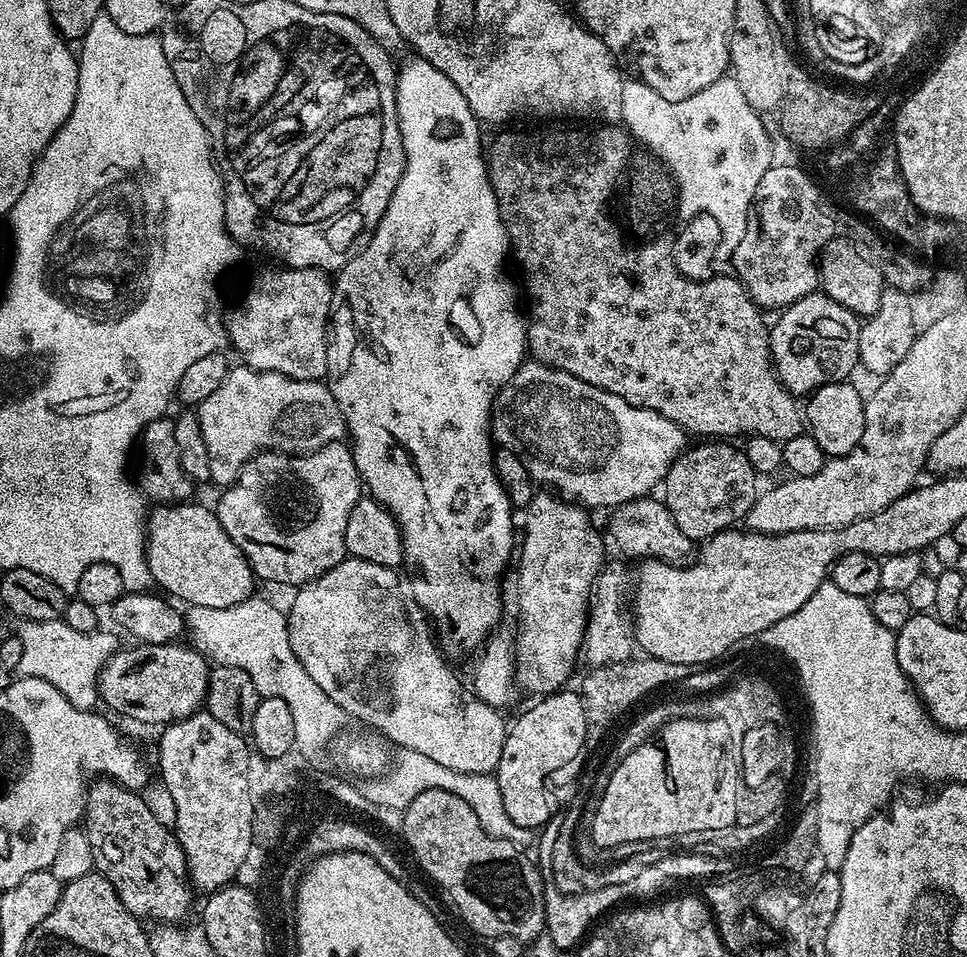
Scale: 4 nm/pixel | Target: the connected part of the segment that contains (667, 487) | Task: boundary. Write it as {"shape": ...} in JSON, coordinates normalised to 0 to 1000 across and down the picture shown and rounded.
{"shape":[[[724,462],[721,468],[713,467],[691,488],[691,493],[685,503],[685,521],[693,533],[701,554],[709,558],[717,566],[727,566],[738,558],[751,556],[754,552],[764,549],[772,540],[778,527],[783,520],[784,494],[776,479],[769,473],[768,467],[760,466],[757,462]]]}

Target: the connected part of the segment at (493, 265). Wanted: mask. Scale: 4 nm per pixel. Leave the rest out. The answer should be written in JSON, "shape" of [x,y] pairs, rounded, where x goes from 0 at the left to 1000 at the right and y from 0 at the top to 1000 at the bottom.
{"shape":[[[430,56],[430,57],[427,57],[427,59],[426,59],[426,60],[425,60],[425,61],[426,61],[426,62],[427,62],[427,63],[422,63],[422,64],[420,64],[420,65],[419,65],[419,67],[418,67],[418,68],[416,68],[416,69],[415,69],[415,68],[413,68],[413,71],[412,71],[412,74],[411,74],[411,76],[410,76],[410,121],[411,121],[411,122],[412,122],[412,132],[413,132],[413,133],[414,133],[414,139],[415,139],[415,140],[416,140],[416,153],[417,153],[417,154],[418,154],[418,181],[416,181],[416,183],[414,183],[414,189],[413,189],[413,190],[412,190],[412,194],[411,194],[411,195],[410,195],[410,197],[408,197],[408,199],[407,199],[407,203],[406,203],[406,204],[405,204],[405,206],[404,206],[404,207],[403,207],[403,211],[402,211],[402,212],[401,212],[401,214],[400,214],[400,215],[399,215],[399,219],[398,219],[398,220],[397,220],[397,222],[396,222],[396,223],[394,223],[394,225],[393,225],[393,229],[392,229],[392,230],[390,230],[390,231],[389,231],[389,233],[388,233],[388,235],[387,235],[387,237],[386,237],[386,238],[385,238],[385,239],[384,239],[384,242],[385,242],[385,241],[386,241],[386,242],[385,242],[385,248],[383,248],[383,249],[382,249],[382,251],[381,251],[381,256],[378,256],[378,257],[377,257],[377,259],[376,259],[376,260],[374,260],[374,261],[373,261],[373,263],[372,263],[372,264],[370,264],[370,265],[369,265],[369,268],[368,268],[368,269],[366,269],[366,268],[367,268],[367,266],[365,266],[365,268],[364,268],[364,269],[363,269],[363,270],[360,270],[360,271],[357,271],[357,273],[356,273],[356,275],[355,275],[355,277],[354,277],[354,279],[353,279],[353,280],[352,280],[352,281],[351,281],[351,283],[349,283],[349,284],[347,284],[347,285],[346,285],[346,288],[345,288],[345,300],[344,300],[344,302],[343,302],[343,320],[342,320],[342,323],[341,323],[341,350],[340,350],[340,353],[339,353],[339,392],[338,392],[338,394],[337,394],[337,400],[338,400],[338,402],[339,402],[339,406],[341,406],[341,408],[342,408],[342,410],[343,410],[343,415],[344,415],[344,416],[345,416],[345,420],[346,420],[346,421],[347,421],[347,423],[349,423],[349,424],[350,424],[350,428],[351,428],[351,429],[352,429],[352,432],[354,432],[354,434],[355,434],[355,435],[356,435],[356,445],[357,445],[357,448],[358,448],[358,451],[359,451],[359,455],[360,455],[360,456],[361,456],[361,457],[362,457],[362,467],[363,467],[363,469],[364,469],[364,478],[365,478],[365,479],[366,479],[366,483],[367,483],[367,484],[368,484],[368,490],[369,490],[369,491],[370,491],[370,495],[371,495],[371,496],[372,496],[372,499],[373,499],[373,503],[374,503],[374,506],[375,506],[375,509],[376,509],[376,510],[377,510],[377,511],[378,511],[378,514],[380,514],[380,517],[382,517],[382,518],[384,518],[384,519],[385,519],[385,521],[386,521],[386,522],[389,522],[389,524],[390,524],[390,525],[391,525],[391,526],[392,526],[392,527],[393,527],[393,528],[394,528],[394,529],[395,529],[395,530],[396,530],[396,531],[397,531],[397,532],[398,532],[398,533],[399,533],[399,534],[401,534],[401,535],[402,535],[402,537],[403,537],[403,538],[405,538],[405,539],[406,539],[406,541],[408,541],[408,542],[410,542],[410,548],[411,548],[411,550],[412,550],[412,551],[413,551],[413,552],[414,552],[414,561],[415,561],[415,562],[416,562],[416,571],[417,571],[417,572],[418,572],[418,584],[417,584],[417,586],[416,586],[416,589],[417,589],[417,592],[418,592],[418,594],[419,594],[419,595],[420,595],[420,594],[421,594],[421,592],[422,592],[422,606],[421,606],[421,602],[420,602],[420,610],[421,610],[421,613],[422,613],[422,610],[423,610],[423,612],[424,612],[424,613],[426,613],[426,623],[427,623],[427,624],[426,624],[426,623],[425,623],[425,626],[426,626],[426,627],[427,627],[427,628],[428,628],[428,631],[429,631],[429,627],[428,627],[428,626],[430,626],[430,631],[431,631],[431,633],[432,633],[432,634],[434,634],[434,635],[435,635],[435,637],[436,637],[436,638],[438,638],[438,639],[440,639],[440,642],[441,642],[441,643],[443,643],[443,644],[444,644],[444,646],[443,646],[443,645],[442,645],[442,647],[443,647],[443,648],[444,648],[444,649],[446,649],[446,651],[447,651],[447,652],[448,652],[448,653],[449,653],[449,660],[450,660],[450,664],[451,664],[451,665],[452,665],[452,666],[453,666],[453,673],[454,673],[454,676],[455,676],[455,677],[456,677],[456,678],[457,678],[457,681],[458,681],[458,684],[459,684],[459,685],[460,685],[460,687],[463,687],[463,688],[468,688],[468,687],[467,687],[467,685],[480,685],[480,684],[482,684],[482,683],[483,683],[483,681],[488,681],[488,680],[489,680],[489,681],[488,681],[488,682],[491,682],[491,681],[492,681],[492,680],[493,680],[493,678],[495,678],[495,677],[496,677],[496,676],[497,676],[497,674],[499,674],[499,672],[501,672],[501,670],[502,670],[502,669],[504,669],[504,668],[505,668],[505,666],[506,666],[506,665],[508,665],[508,664],[510,664],[510,660],[511,660],[511,657],[512,657],[512,656],[509,656],[509,655],[511,655],[511,654],[512,654],[512,652],[513,652],[513,651],[515,651],[515,650],[516,650],[516,648],[517,648],[517,605],[519,605],[519,604],[520,604],[520,602],[521,602],[521,597],[523,597],[523,596],[524,596],[524,594],[525,594],[525,584],[527,584],[527,583],[528,583],[528,581],[529,581],[529,584],[531,584],[531,581],[532,581],[532,564],[531,564],[531,568],[529,568],[529,535],[532,535],[532,529],[531,529],[531,527],[529,527],[529,526],[527,526],[527,525],[526,525],[526,522],[525,522],[525,518],[524,518],[524,516],[523,516],[523,515],[522,515],[522,514],[521,514],[521,509],[520,509],[520,508],[519,508],[519,504],[518,504],[518,503],[517,503],[517,501],[516,501],[516,499],[515,499],[515,495],[514,495],[514,494],[513,494],[513,490],[512,490],[512,488],[511,488],[511,461],[510,461],[510,459],[509,459],[509,457],[508,457],[508,455],[507,455],[507,440],[508,440],[508,438],[509,438],[509,422],[510,422],[510,420],[512,420],[512,418],[513,418],[513,413],[514,413],[514,412],[516,412],[516,410],[518,410],[518,409],[519,409],[519,406],[521,406],[521,404],[522,404],[522,403],[523,403],[523,399],[527,399],[527,395],[532,395],[532,391],[533,391],[533,390],[534,390],[534,388],[536,388],[536,386],[538,386],[538,382],[539,382],[539,380],[541,380],[541,379],[542,379],[542,377],[543,377],[543,375],[544,375],[544,334],[543,334],[543,331],[542,331],[542,330],[541,330],[541,329],[540,329],[540,322],[539,322],[539,319],[538,319],[538,322],[537,322],[537,320],[536,320],[536,319],[534,319],[534,305],[533,305],[533,303],[532,303],[532,302],[529,302],[529,297],[528,297],[528,295],[527,295],[527,294],[525,294],[525,288],[524,288],[524,286],[523,286],[523,285],[521,285],[521,271],[522,271],[522,272],[523,272],[523,273],[524,273],[524,272],[525,272],[525,271],[526,271],[526,268],[527,268],[527,256],[526,256],[526,254],[525,254],[525,246],[524,246],[524,245],[523,245],[523,236],[522,236],[522,235],[521,235],[521,233],[520,233],[520,232],[519,232],[519,228],[518,228],[518,227],[517,227],[517,220],[516,220],[516,219],[515,219],[515,211],[514,211],[514,210],[513,210],[513,204],[512,204],[512,203],[511,203],[511,199],[510,199],[510,197],[509,197],[509,191],[508,191],[508,190],[507,190],[507,186],[506,186],[506,185],[505,185],[505,173],[504,173],[504,170],[503,170],[503,159],[502,159],[502,156],[501,156],[501,155],[499,155],[499,154],[498,154],[498,150],[497,150],[497,155],[496,155],[496,134],[498,134],[498,130],[497,130],[497,126],[495,126],[495,125],[493,125],[493,123],[492,123],[492,121],[491,121],[491,120],[490,120],[490,118],[488,118],[488,116],[487,116],[487,115],[486,115],[486,111],[485,111],[485,110],[484,110],[484,108],[483,108],[483,107],[482,107],[482,102],[478,102],[478,94],[474,94],[474,90],[469,90],[469,86],[465,86],[465,82],[461,82],[461,77],[457,77],[457,73],[453,73],[453,72],[452,72],[452,71],[451,71],[451,70],[450,70],[450,69],[449,69],[449,68],[447,68],[447,66],[445,66],[445,64],[444,64],[444,63],[441,63],[441,62],[438,62],[438,60],[437,60],[437,59],[435,59],[435,57],[433,57],[433,56]]]}

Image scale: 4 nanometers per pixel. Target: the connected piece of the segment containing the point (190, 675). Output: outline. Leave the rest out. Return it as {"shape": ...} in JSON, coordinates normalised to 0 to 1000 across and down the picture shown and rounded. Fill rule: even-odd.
{"shape":[[[190,671],[176,673],[146,673],[141,677],[129,676],[117,683],[108,694],[102,704],[102,730],[112,740],[117,740],[124,748],[133,748],[145,757],[165,757],[173,759],[181,752],[187,752],[193,748],[208,743],[215,730],[215,703],[216,691],[210,681]]]}

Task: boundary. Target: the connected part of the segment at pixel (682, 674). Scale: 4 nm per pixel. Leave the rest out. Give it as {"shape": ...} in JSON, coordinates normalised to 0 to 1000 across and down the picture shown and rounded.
{"shape":[[[655,688],[644,690],[641,694],[624,694],[620,698],[612,698],[609,706],[598,716],[598,722],[604,729],[604,741],[608,751],[608,773],[620,773],[629,765],[629,760],[644,746],[648,740],[654,740],[665,727],[681,721],[685,715],[700,715],[706,713],[714,703],[713,695],[698,694],[688,690],[673,688]]]}

